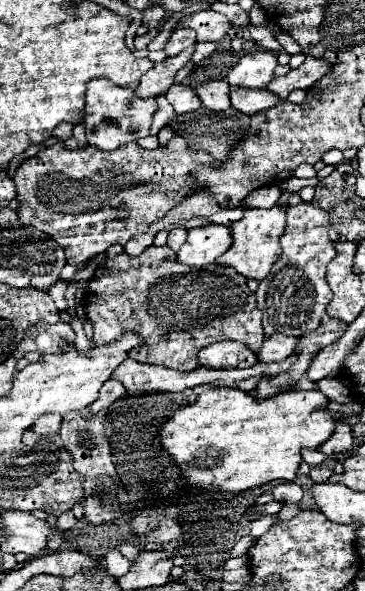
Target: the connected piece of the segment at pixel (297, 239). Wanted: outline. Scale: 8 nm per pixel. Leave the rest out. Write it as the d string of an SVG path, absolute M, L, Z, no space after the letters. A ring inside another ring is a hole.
M300 203L288 207L288 223L282 235L282 255L272 265L270 277L262 279L256 289L258 309L262 311L264 335L284 333L300 337L320 325L326 305L332 299L332 291L324 279L328 263L334 259L334 243L328 237L330 217L326 211L314 207L312 203Z

